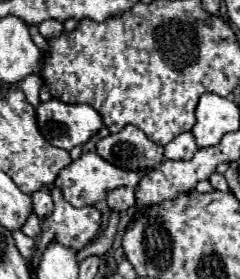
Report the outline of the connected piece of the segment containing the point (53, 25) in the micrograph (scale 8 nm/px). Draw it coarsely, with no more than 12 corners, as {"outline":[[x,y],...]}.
{"outline":[[48,19],[38,25],[44,39],[60,37],[60,21]]}

